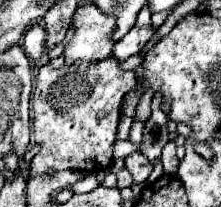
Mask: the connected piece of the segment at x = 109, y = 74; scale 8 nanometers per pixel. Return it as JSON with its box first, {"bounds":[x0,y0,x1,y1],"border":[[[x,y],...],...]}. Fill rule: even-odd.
{"bounds":[31,57,137,175],"border":[[[63,57],[55,59],[53,63],[47,63],[39,69],[37,75],[37,83],[35,83],[35,91],[33,91],[33,133],[35,133],[35,141],[41,143],[41,153],[31,161],[31,175],[43,175],[43,173],[51,173],[51,171],[63,171],[63,169],[71,169],[71,171],[85,171],[85,173],[93,173],[93,171],[105,171],[109,169],[111,161],[113,161],[113,145],[117,139],[117,123],[121,117],[121,101],[123,97],[137,87],[137,77],[133,71],[121,71],[117,61],[113,57],[103,59],[99,63],[75,63],[75,67],[67,67],[63,63]]]}

